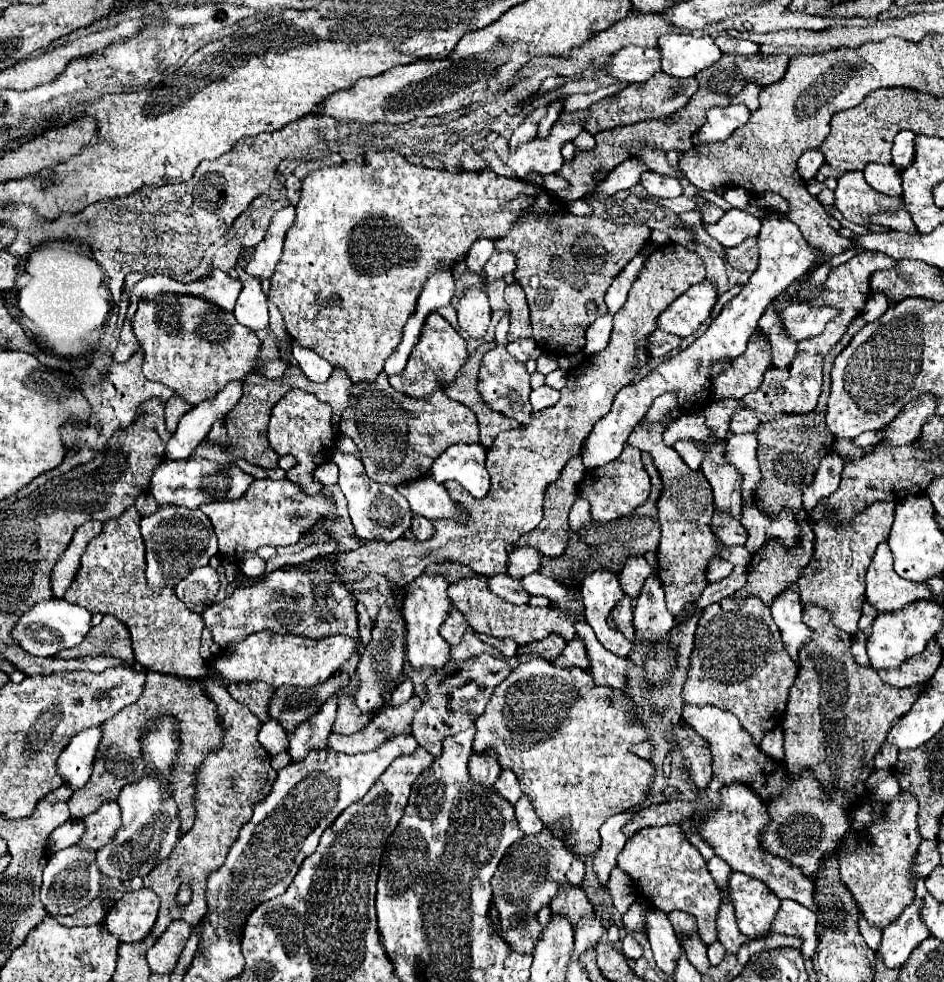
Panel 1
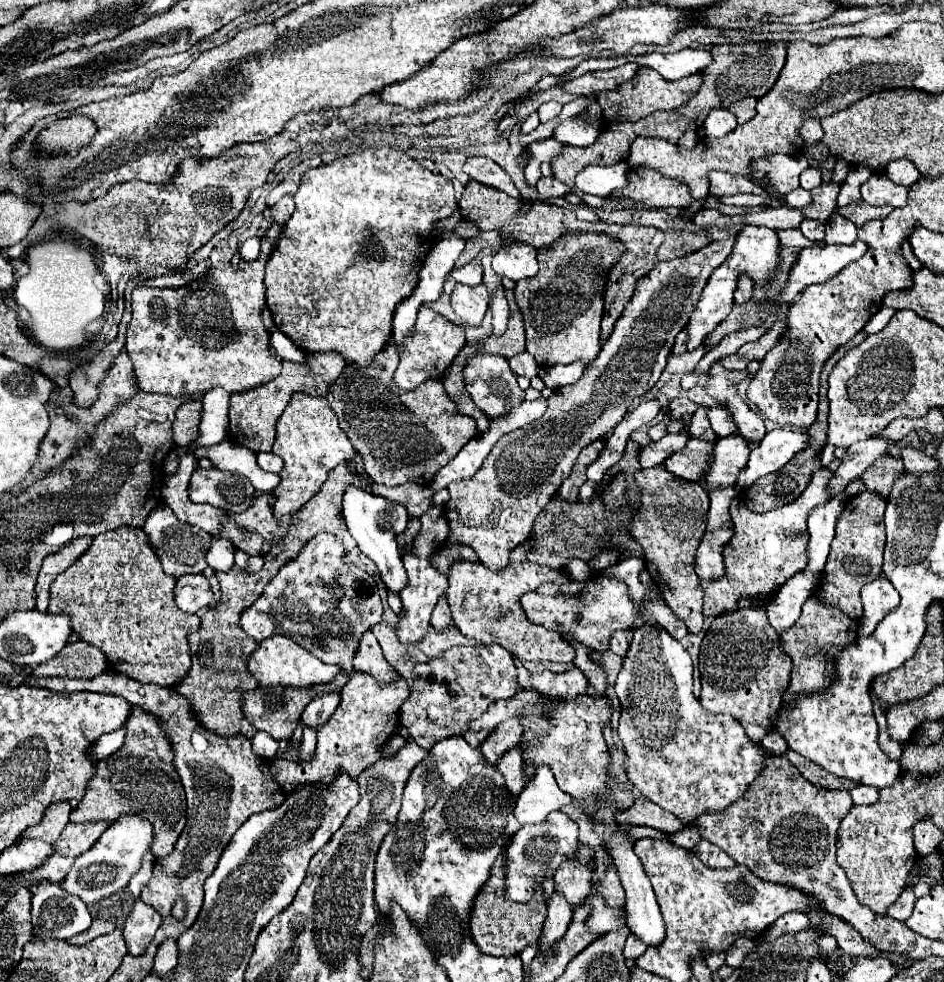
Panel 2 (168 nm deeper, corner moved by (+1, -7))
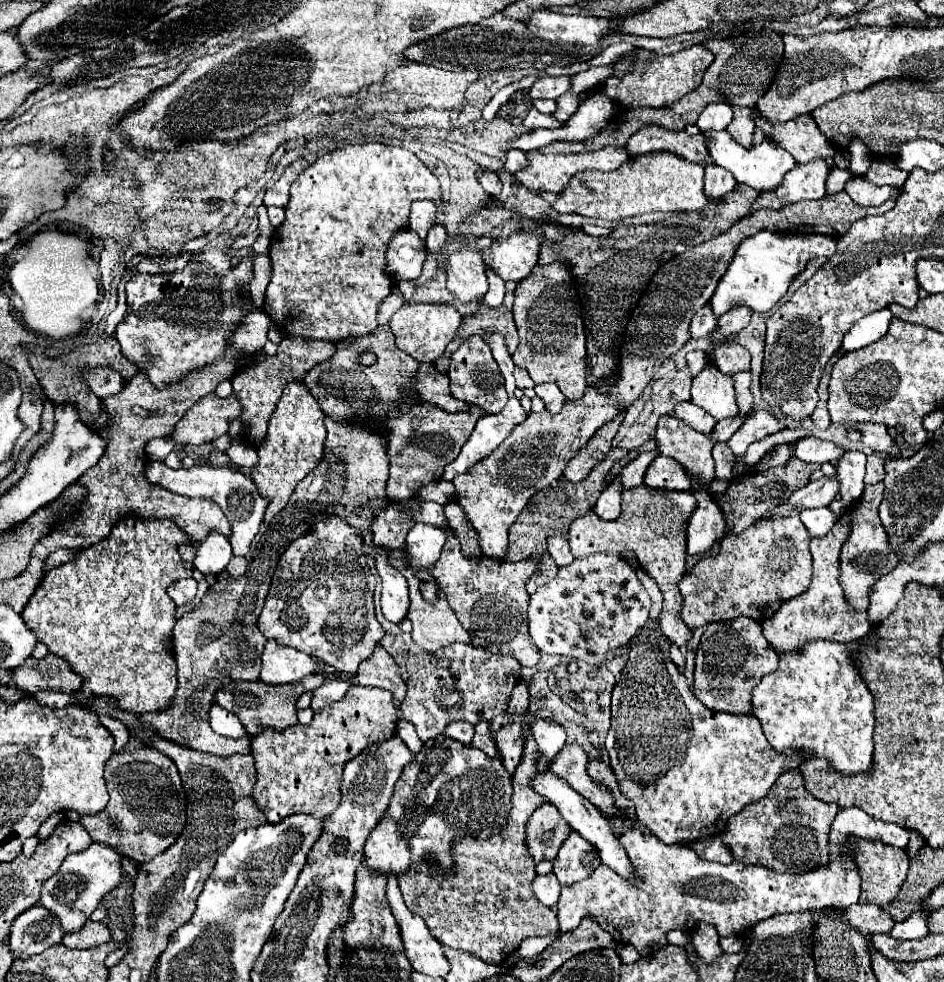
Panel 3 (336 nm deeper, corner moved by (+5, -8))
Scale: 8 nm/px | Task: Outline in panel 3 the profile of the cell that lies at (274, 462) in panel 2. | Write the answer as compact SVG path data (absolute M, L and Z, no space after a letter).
M234 440L226 454L228 454L238 466L242 466L242 468L254 468L254 466L258 464L258 452L256 452L256 448L250 446L250 444L244 444L244 442L240 442L240 440Z

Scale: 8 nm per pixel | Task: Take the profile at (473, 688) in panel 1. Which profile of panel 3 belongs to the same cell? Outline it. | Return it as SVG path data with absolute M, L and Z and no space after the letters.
M460 642L440 648L434 654L408 656L408 690L400 704L402 718L414 724L422 742L444 734L444 728L450 722L490 722L510 700L512 690L520 680L520 668L520 662L512 656L492 654L488 648L474 648Z

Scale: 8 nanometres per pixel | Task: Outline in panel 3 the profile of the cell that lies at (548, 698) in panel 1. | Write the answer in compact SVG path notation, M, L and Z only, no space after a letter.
M454 722L454 724L450 724L450 728L446 728L444 734L468 746L472 742L472 736L474 736L474 726L466 724L466 722Z

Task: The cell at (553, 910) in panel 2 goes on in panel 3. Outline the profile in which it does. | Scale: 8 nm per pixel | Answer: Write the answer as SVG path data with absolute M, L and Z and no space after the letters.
M554 872L546 874L546 876L536 876L534 880L534 894L536 898L544 904L544 906L556 906L558 904L558 896L560 896L560 884L554 876Z

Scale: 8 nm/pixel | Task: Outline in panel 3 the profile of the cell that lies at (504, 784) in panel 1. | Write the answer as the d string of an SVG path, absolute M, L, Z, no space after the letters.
M518 720L514 722L508 722L504 724L496 734L494 734L494 740L496 740L496 746L498 746L498 752L500 752L500 760L502 764L506 766L506 770L510 774L514 774L518 762L520 762L520 756L522 756L522 724Z

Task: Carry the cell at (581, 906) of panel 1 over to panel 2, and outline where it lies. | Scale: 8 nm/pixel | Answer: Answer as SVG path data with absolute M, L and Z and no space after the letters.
M578 845L574 859L566 859L554 873L556 889L564 893L566 901L576 907L590 895L590 871L594 867L594 851L586 845Z

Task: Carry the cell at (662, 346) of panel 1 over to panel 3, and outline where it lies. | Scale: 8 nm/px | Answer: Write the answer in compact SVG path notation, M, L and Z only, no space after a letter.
M706 304L698 314L694 314L692 324L690 324L690 340L700 340L706 338L712 330L716 328L716 318L712 314L712 308Z

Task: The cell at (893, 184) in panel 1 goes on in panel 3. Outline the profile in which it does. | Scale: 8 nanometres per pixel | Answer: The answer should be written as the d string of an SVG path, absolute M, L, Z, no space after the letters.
M862 178L848 180L844 190L850 194L850 198L858 206L880 206L886 200L900 196L900 188L894 188L894 186L874 186L868 180L862 180Z

